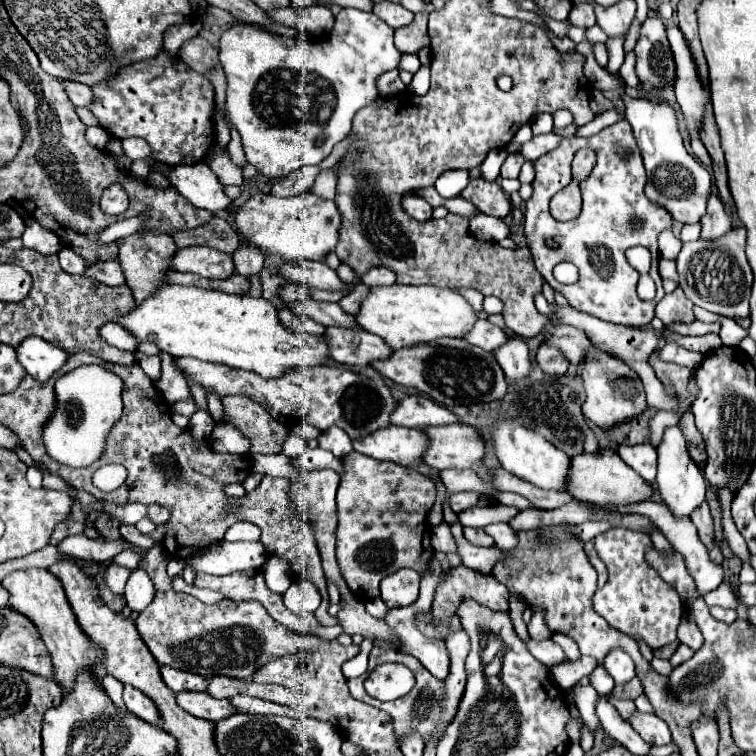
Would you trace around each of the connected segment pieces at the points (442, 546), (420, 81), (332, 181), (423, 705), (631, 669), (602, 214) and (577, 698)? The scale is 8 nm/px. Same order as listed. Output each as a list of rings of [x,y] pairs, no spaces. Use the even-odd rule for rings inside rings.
[[[441,523],[441,525],[437,525],[437,527],[431,531],[431,545],[433,545],[435,551],[457,553],[457,545],[455,545],[455,541],[453,541],[453,535],[451,535],[447,523]]]
[[[423,65],[415,75],[409,85],[409,91],[415,95],[425,95],[429,91],[429,67]]]
[[[339,165],[331,167],[329,171],[321,171],[319,173],[319,177],[317,177],[317,181],[315,181],[313,189],[311,189],[315,195],[319,195],[323,199],[333,199],[335,185],[337,185],[337,167]]]
[[[373,647],[373,651],[369,653],[369,671],[373,671],[373,669],[375,669],[377,665],[381,665],[381,663],[403,663],[403,665],[407,665],[407,667],[415,673],[415,679],[417,679],[417,683],[415,683],[415,687],[411,689],[411,693],[405,695],[405,697],[401,697],[401,699],[389,701],[389,703],[387,703],[387,701],[385,701],[385,703],[383,703],[383,701],[377,701],[377,699],[369,697],[369,695],[365,693],[365,689],[363,689],[363,681],[365,681],[367,675],[369,675],[369,673],[365,673],[365,675],[361,675],[361,677],[357,677],[357,679],[349,679],[351,695],[353,695],[355,699],[359,699],[359,701],[365,701],[365,703],[369,703],[369,705],[375,705],[375,707],[387,711],[387,713],[393,717],[393,725],[395,725],[395,729],[397,729],[397,735],[401,735],[401,733],[411,733],[411,731],[419,731],[419,733],[423,735],[423,739],[429,739],[429,735],[433,735],[433,733],[437,731],[437,723],[439,723],[439,715],[441,715],[443,683],[441,683],[437,677],[433,677],[419,661],[415,661],[415,657],[411,657],[411,655],[403,653],[403,651],[383,651],[383,649]]]
[[[613,649],[605,661],[603,661],[603,667],[607,669],[607,673],[615,679],[617,685],[621,683],[627,683],[635,677],[635,665],[631,661],[631,657],[623,651],[623,649]]]
[[[611,125],[599,131],[591,137],[571,137],[567,141],[561,141],[559,147],[553,151],[541,155],[537,161],[533,161],[535,167],[535,179],[533,179],[533,195],[525,203],[525,239],[527,247],[533,255],[535,269],[543,275],[543,279],[565,299],[571,307],[589,313],[601,321],[619,323],[627,327],[647,327],[651,319],[655,317],[655,305],[661,301],[663,287],[661,277],[657,271],[659,263],[659,249],[657,249],[657,237],[661,231],[671,229],[673,217],[661,209],[659,205],[653,205],[643,189],[647,183],[641,153],[637,149],[637,143],[631,133],[631,125]],[[579,149],[591,149],[597,155],[597,163],[589,177],[579,181],[581,193],[583,193],[583,209],[581,213],[571,221],[557,221],[549,213],[549,201],[551,197],[567,187],[573,179],[571,161]],[[621,151],[629,151],[627,157],[621,157]],[[629,219],[643,219],[641,229],[633,229],[629,225]],[[547,237],[555,237],[561,243],[561,249],[555,249],[549,253],[549,249],[539,249],[539,243],[543,245]],[[633,245],[643,245],[651,251],[651,277],[657,283],[657,295],[653,301],[641,301],[637,297],[637,281],[639,273],[627,263],[625,249]],[[561,261],[571,261],[579,267],[579,281],[575,285],[559,285],[553,277],[553,267]]]
[[[575,685],[573,687],[573,701],[583,717],[583,721],[587,723],[587,727],[595,733],[595,729],[599,727],[599,719],[595,717],[595,701],[597,701],[597,691],[591,685]]]

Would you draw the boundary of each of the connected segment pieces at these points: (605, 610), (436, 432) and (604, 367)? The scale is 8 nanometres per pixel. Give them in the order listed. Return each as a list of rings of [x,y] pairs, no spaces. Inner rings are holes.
[[[613,529],[595,537],[595,551],[607,565],[609,579],[603,589],[595,593],[593,609],[603,615],[611,627],[627,635],[639,635],[651,649],[659,649],[677,639],[677,627],[687,613],[687,607],[679,593],[647,563],[645,551],[649,547],[649,535],[629,529]]]
[[[465,423],[427,427],[429,449],[425,463],[443,469],[471,469],[485,457],[485,441],[481,433]]]
[[[593,349],[591,355],[587,357],[587,361],[583,363],[581,377],[583,377],[583,385],[585,385],[585,393],[587,393],[587,399],[583,405],[583,415],[603,431],[607,431],[619,423],[627,423],[647,409],[645,391],[639,381],[639,375],[633,369],[629,369],[627,363],[619,361],[617,357],[611,357],[607,353],[599,353]]]

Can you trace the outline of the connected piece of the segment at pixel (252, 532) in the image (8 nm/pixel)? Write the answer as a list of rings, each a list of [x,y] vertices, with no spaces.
[[[239,521],[225,533],[225,539],[227,541],[257,541],[259,539],[259,529],[253,523]]]

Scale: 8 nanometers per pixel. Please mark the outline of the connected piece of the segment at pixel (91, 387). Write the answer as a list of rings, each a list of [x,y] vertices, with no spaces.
[[[89,365],[83,367],[83,371],[75,369],[71,377],[59,377],[55,383],[57,411],[43,429],[47,453],[55,461],[69,467],[87,467],[95,463],[103,453],[109,429],[121,417],[121,389],[123,381],[115,373],[103,369],[101,365]]]

